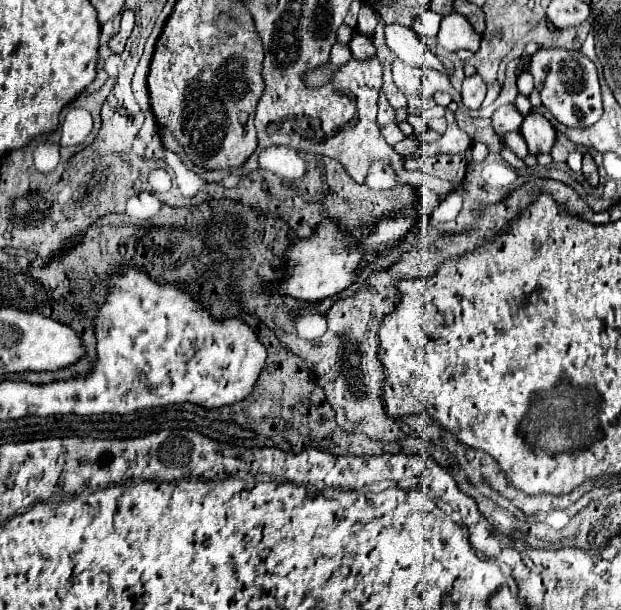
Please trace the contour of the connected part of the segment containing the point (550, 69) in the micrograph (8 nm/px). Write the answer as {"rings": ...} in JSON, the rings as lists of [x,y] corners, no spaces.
{"rings":[[[538,48],[530,58],[530,74],[534,86],[542,96],[542,104],[554,114],[558,122],[570,128],[588,128],[602,116],[602,96],[598,72],[590,58],[580,50],[564,48]]]}

